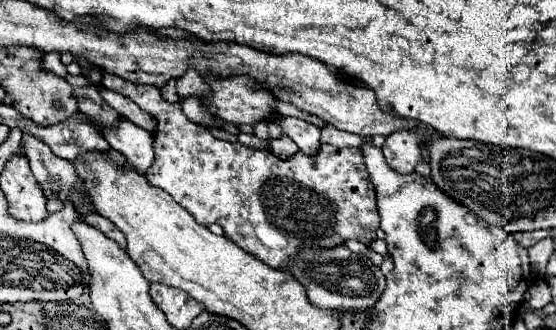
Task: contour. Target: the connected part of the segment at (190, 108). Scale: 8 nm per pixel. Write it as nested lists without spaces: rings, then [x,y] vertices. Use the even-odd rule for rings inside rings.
[[[193,96],[181,98],[179,104],[181,104],[181,110],[183,110],[183,112],[193,120],[193,122],[203,124],[203,126],[217,126],[217,124],[211,120],[207,108],[201,104],[201,100],[199,100],[197,96],[195,96],[195,98],[193,98]]]

